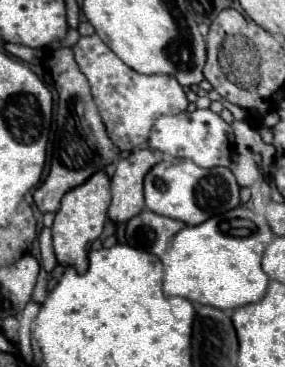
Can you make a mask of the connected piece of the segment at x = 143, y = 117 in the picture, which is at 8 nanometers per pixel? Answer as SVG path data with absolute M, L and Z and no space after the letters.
M97 34L81 36L79 42L73 46L73 52L79 70L85 74L85 78L91 84L93 100L105 122L107 134L119 150L131 150L143 146L159 116L179 114L189 106L181 84L177 84L173 76L137 74L135 70L127 68Z

